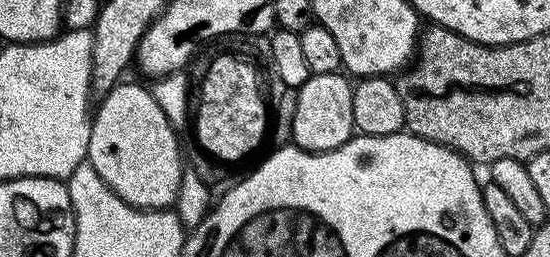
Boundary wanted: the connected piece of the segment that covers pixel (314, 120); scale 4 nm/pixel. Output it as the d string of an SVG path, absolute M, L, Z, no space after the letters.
M341 72L328 75L312 73L298 89L296 119L292 119L293 144L299 149L307 149L309 153L328 153L350 140L355 132L352 119L353 94L354 85L349 76Z

